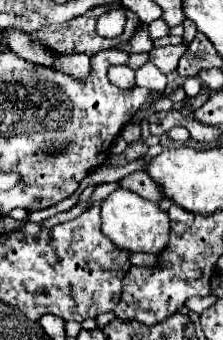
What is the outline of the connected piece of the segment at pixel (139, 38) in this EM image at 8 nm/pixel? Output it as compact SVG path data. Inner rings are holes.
M141 24L137 28L137 32L131 36L131 40L127 40L127 44L119 44L119 50L127 52L127 54L139 54L139 52L151 52L153 48L153 40L147 32L147 24Z

